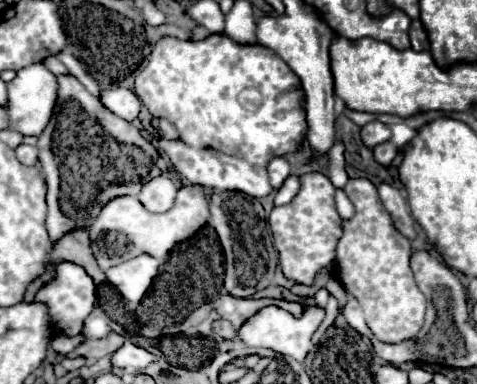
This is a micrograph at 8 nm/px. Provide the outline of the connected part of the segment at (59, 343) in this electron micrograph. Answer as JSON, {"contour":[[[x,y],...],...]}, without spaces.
{"contour":[[[79,334],[79,336],[75,336],[75,338],[65,338],[65,336],[55,336],[53,340],[51,340],[51,346],[63,356],[63,354],[69,354],[79,342],[83,342],[85,340],[85,336],[83,334]]]}

